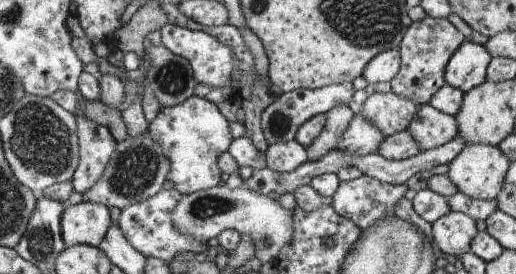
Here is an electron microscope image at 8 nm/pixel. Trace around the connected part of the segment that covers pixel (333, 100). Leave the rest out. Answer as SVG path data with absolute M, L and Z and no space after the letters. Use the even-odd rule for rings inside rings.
M352 82L328 85L315 90L298 88L290 92L284 92L273 99L272 103L264 109L260 118L260 130L263 132L264 138L269 145L295 140L298 129L312 117L327 114L330 109L334 109L338 105L353 106L354 93Z

